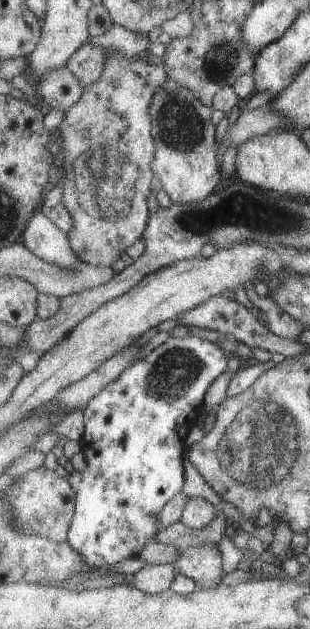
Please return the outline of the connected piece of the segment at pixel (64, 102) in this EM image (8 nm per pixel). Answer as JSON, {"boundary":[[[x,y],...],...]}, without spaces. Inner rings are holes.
{"boundary":[[[67,66],[47,72],[37,83],[38,94],[50,105],[63,113],[75,105],[84,94],[81,80]]]}

